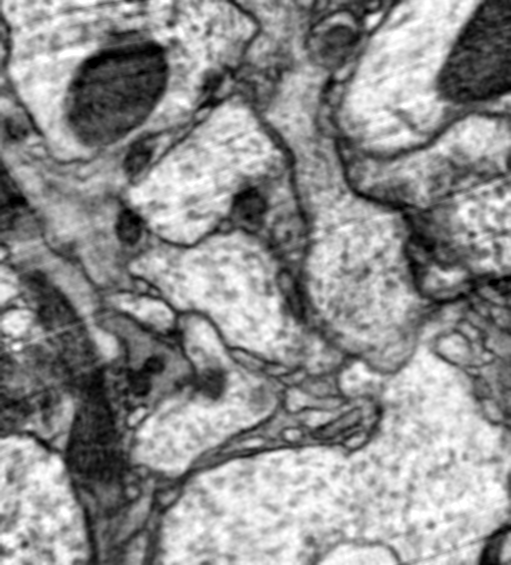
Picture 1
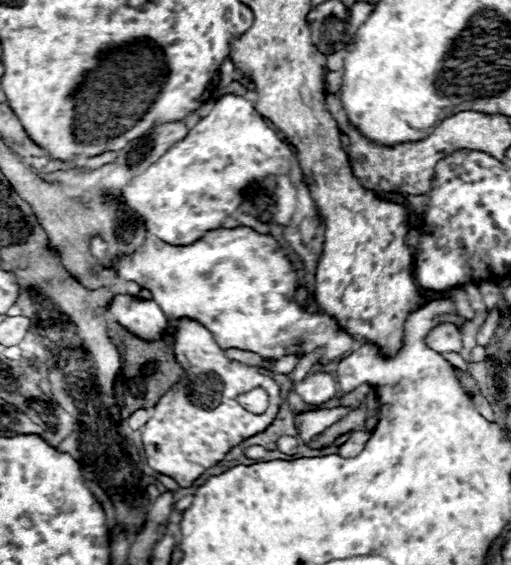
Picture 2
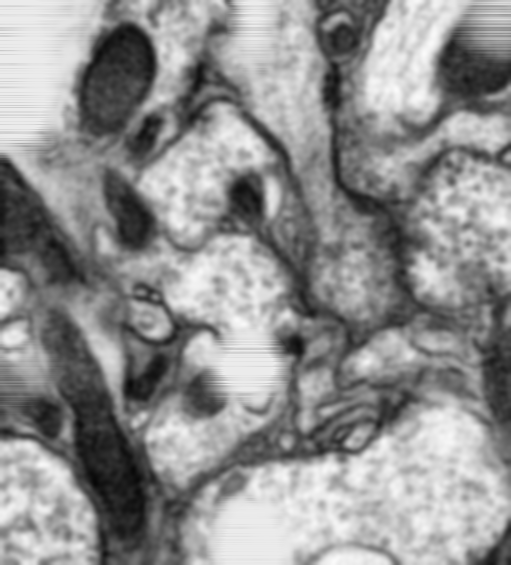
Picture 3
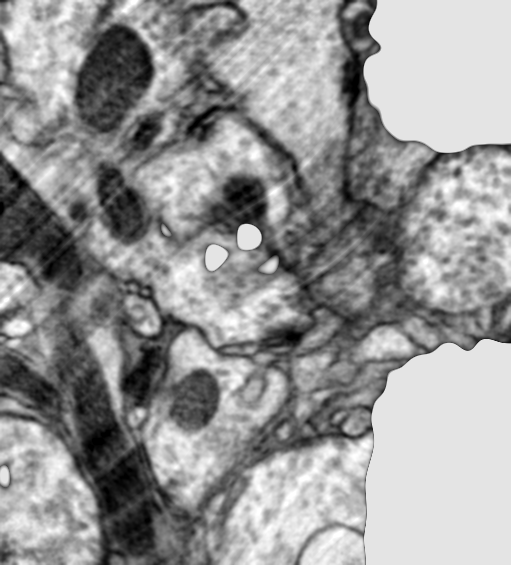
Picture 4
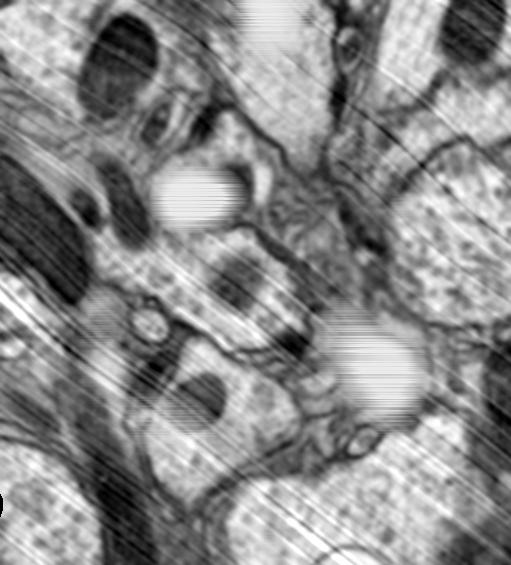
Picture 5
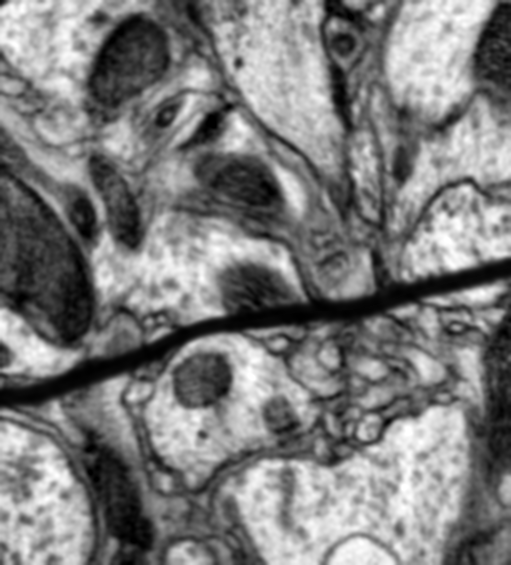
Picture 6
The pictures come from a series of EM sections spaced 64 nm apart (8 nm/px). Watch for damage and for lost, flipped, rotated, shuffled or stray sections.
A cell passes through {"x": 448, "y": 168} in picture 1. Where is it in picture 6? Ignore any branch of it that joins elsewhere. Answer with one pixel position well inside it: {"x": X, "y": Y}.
{"x": 411, "y": 166}

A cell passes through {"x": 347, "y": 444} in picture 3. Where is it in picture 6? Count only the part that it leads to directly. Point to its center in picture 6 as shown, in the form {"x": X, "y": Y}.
{"x": 369, "y": 428}

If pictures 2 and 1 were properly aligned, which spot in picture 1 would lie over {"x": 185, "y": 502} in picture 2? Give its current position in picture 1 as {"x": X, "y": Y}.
{"x": 167, "y": 501}

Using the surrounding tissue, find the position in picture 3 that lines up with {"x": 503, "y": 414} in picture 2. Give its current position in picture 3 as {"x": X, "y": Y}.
{"x": 506, "y": 416}

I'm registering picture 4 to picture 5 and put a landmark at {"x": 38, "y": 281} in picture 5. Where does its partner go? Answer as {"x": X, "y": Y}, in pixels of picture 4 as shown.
{"x": 32, "y": 270}

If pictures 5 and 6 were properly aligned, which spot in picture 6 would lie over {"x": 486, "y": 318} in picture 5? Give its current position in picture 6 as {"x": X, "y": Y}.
{"x": 474, "y": 298}

